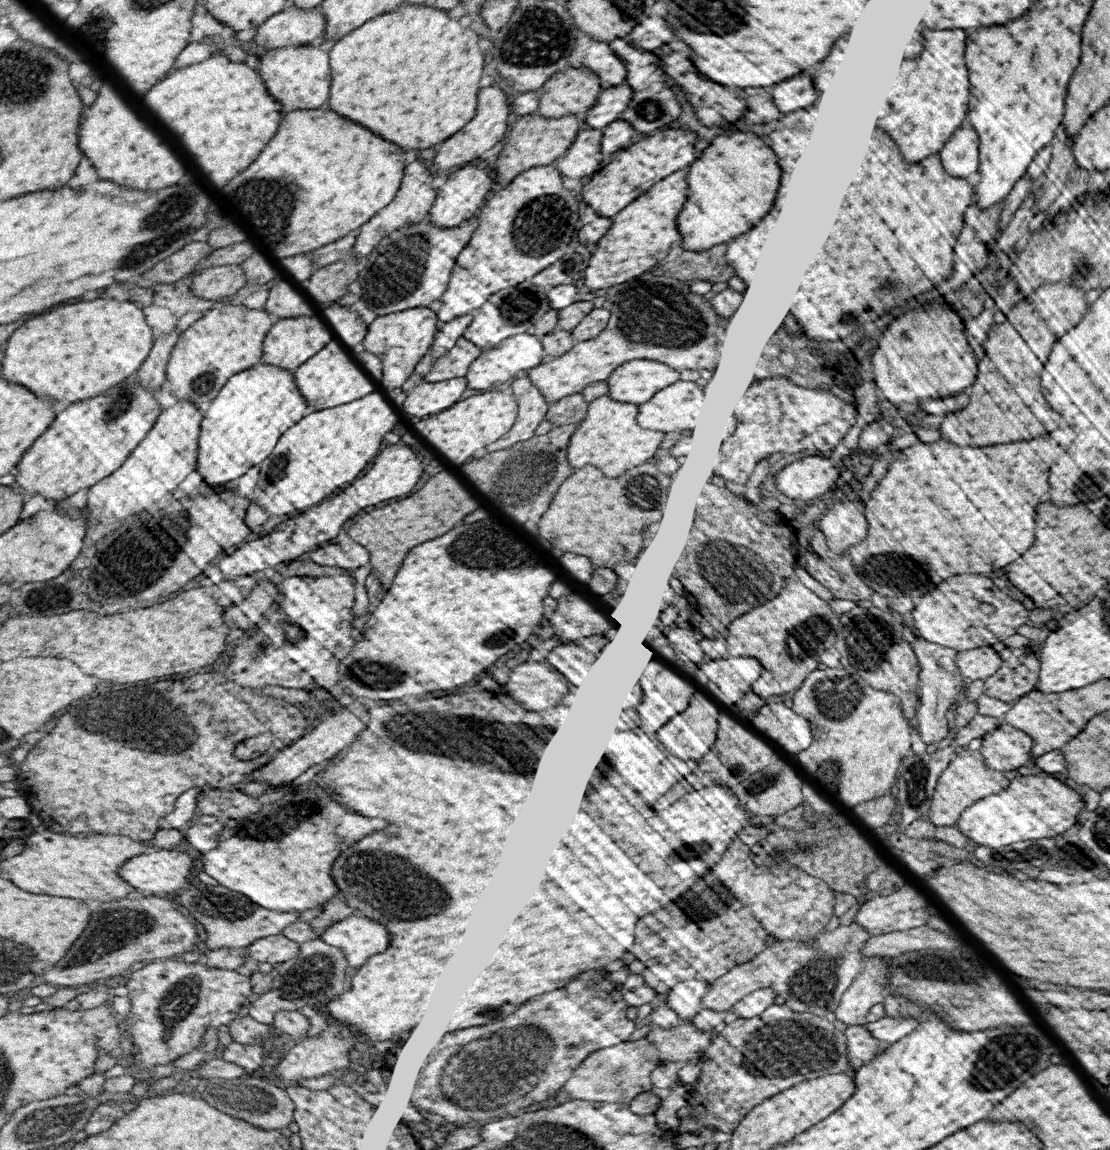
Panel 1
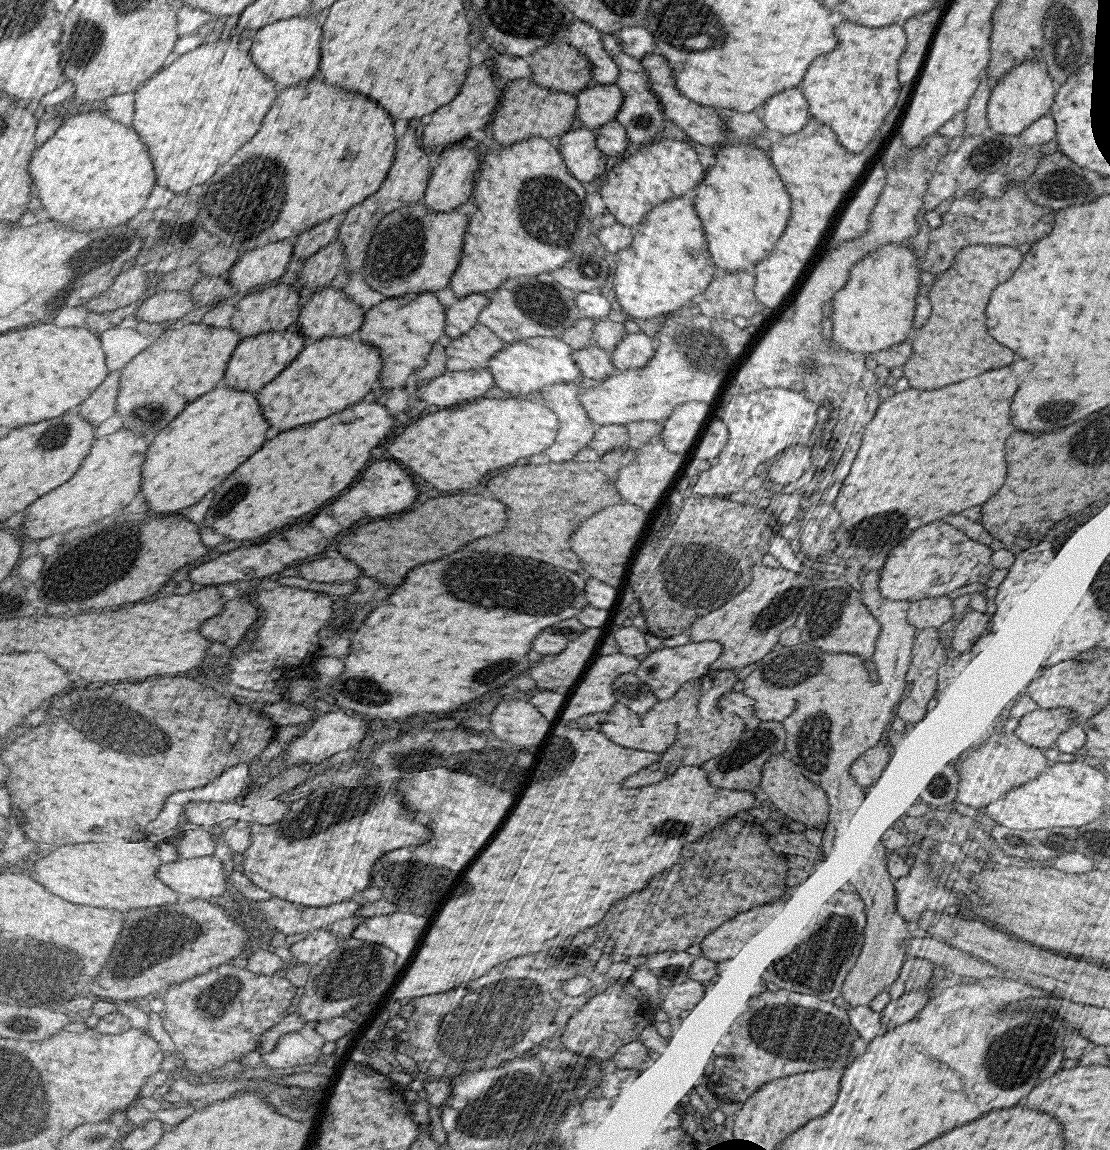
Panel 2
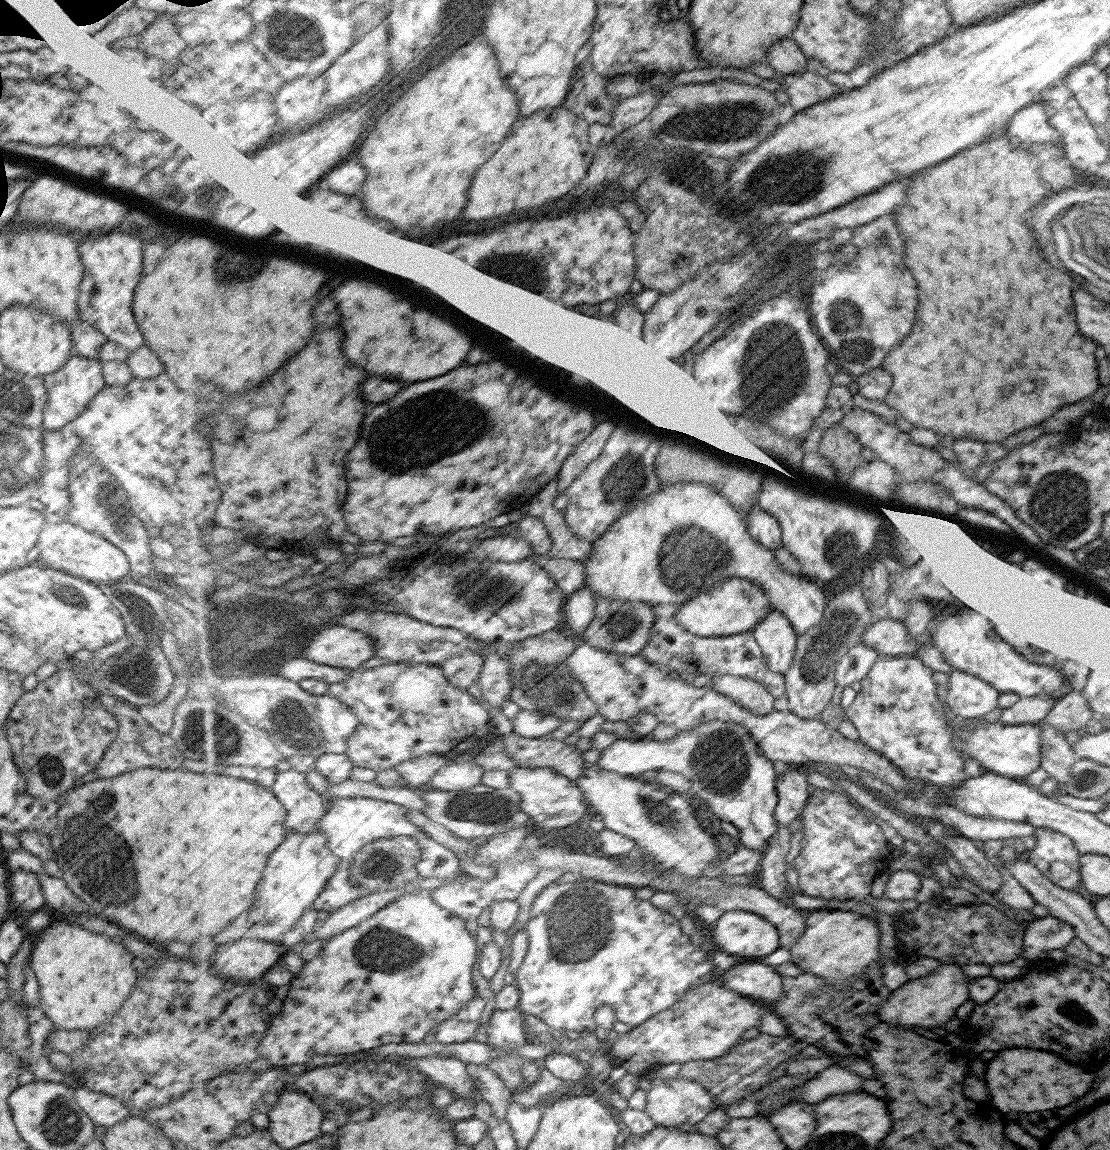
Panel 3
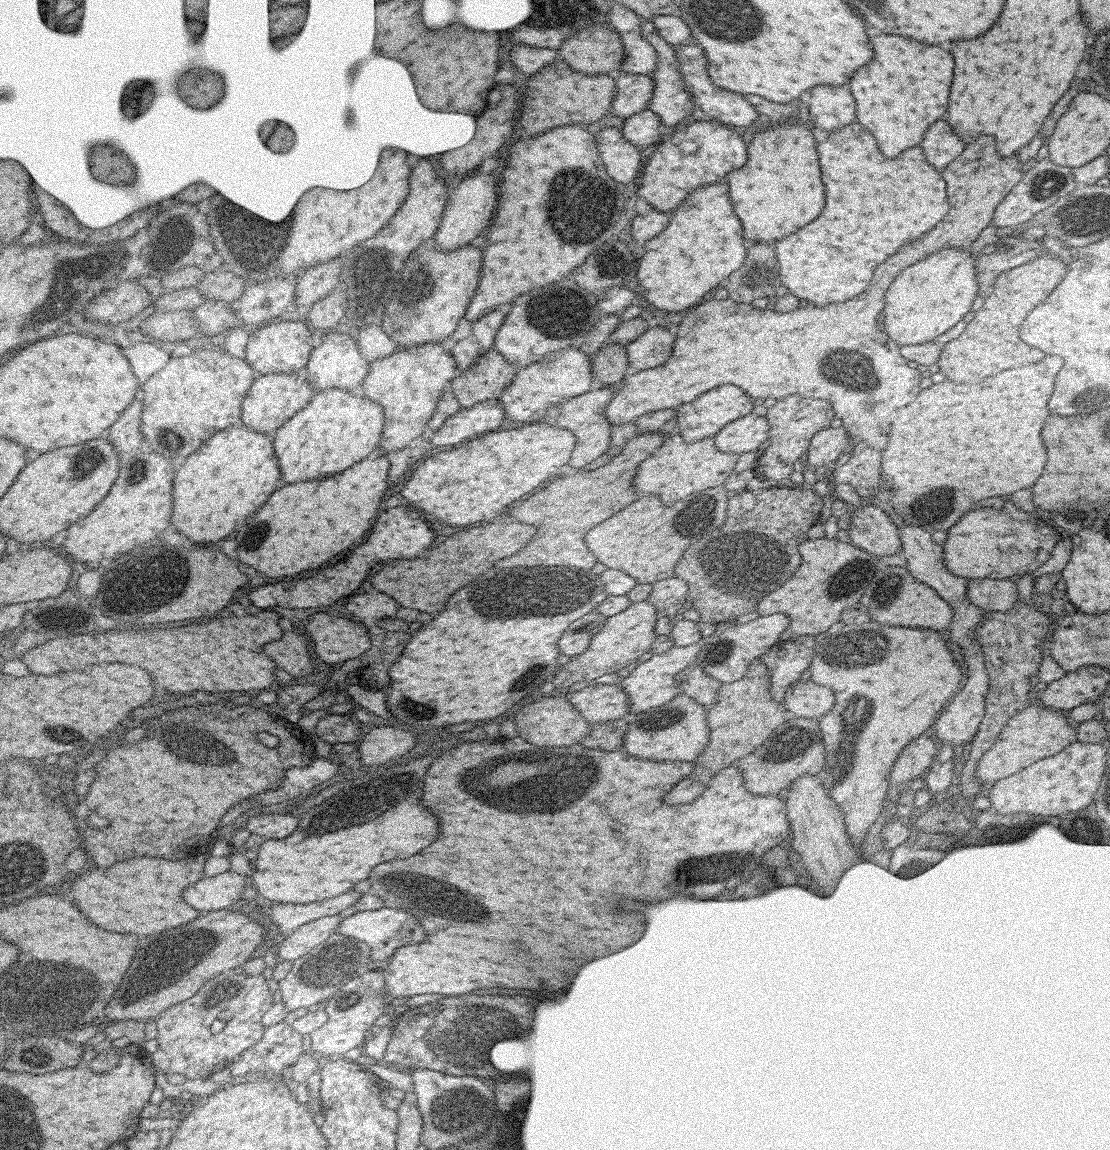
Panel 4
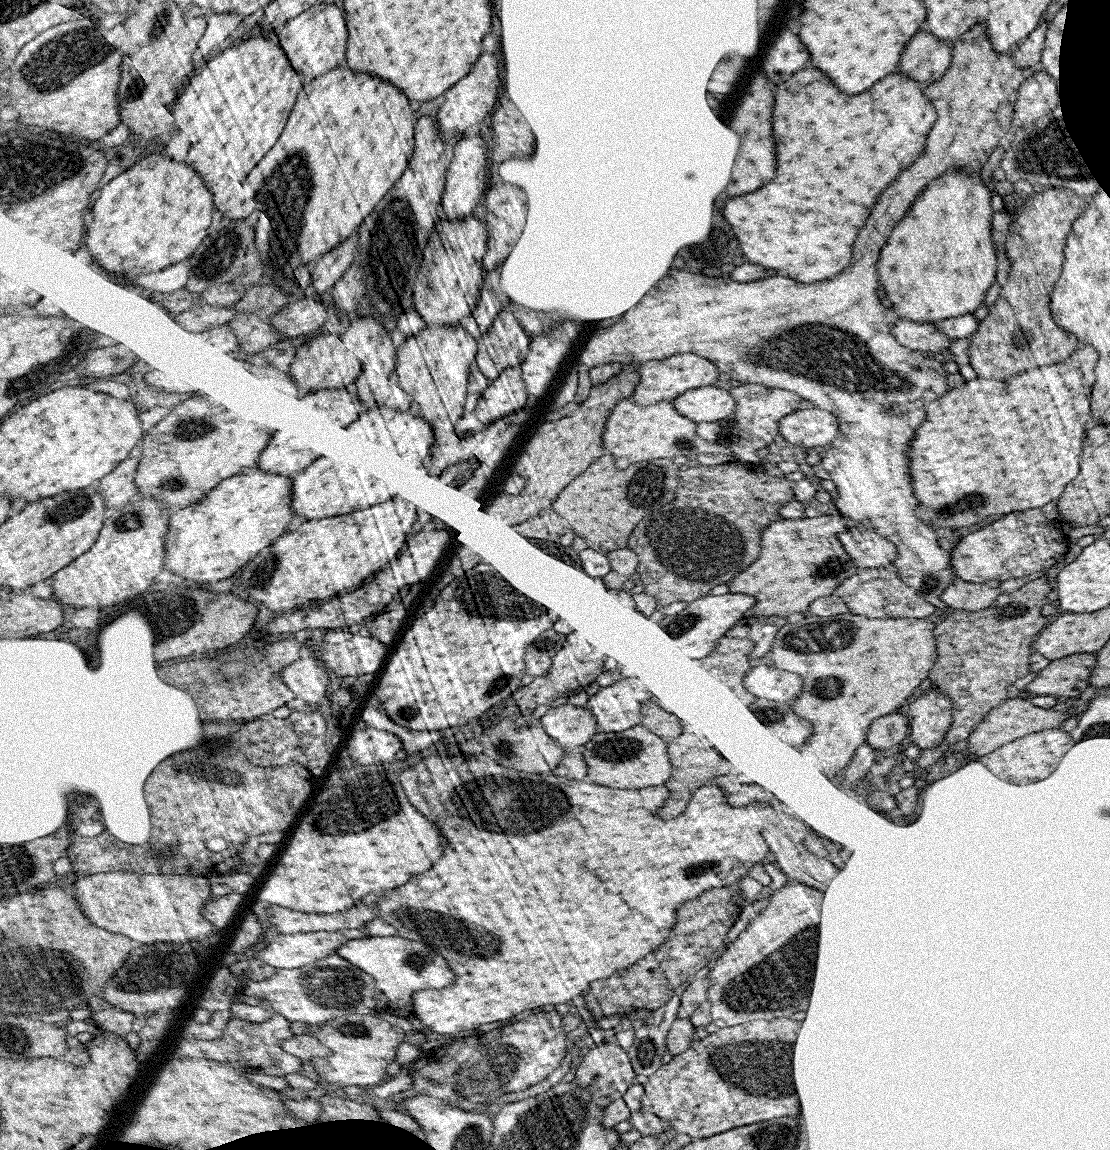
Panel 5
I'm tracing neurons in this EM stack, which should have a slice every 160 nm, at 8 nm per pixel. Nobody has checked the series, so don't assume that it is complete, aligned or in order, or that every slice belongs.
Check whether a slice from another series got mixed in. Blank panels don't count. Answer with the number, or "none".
3

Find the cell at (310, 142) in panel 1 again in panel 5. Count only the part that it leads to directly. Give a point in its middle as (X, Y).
(343, 142)

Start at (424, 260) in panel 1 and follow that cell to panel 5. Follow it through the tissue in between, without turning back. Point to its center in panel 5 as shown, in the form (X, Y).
(454, 269)

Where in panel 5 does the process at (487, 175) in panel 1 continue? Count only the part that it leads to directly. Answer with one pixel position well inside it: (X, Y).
(469, 175)

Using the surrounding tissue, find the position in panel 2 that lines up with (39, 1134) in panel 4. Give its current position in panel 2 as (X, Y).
(40, 1104)

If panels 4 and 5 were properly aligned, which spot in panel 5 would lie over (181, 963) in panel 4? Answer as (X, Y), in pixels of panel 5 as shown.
(176, 969)

